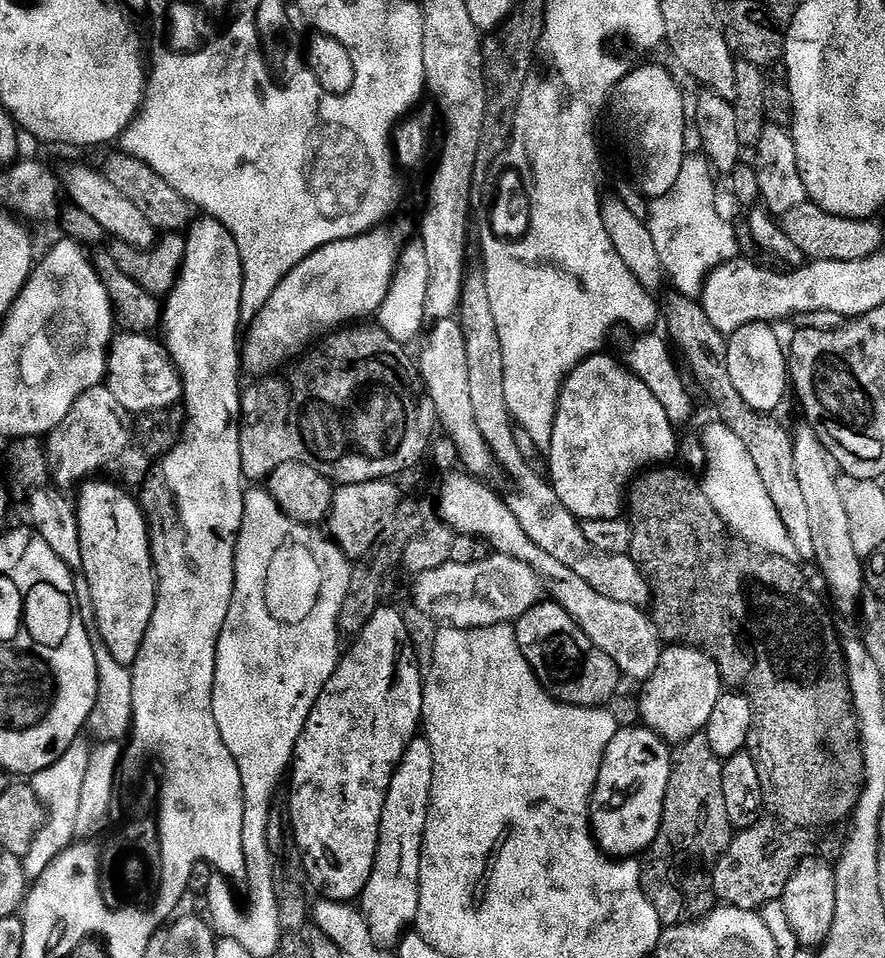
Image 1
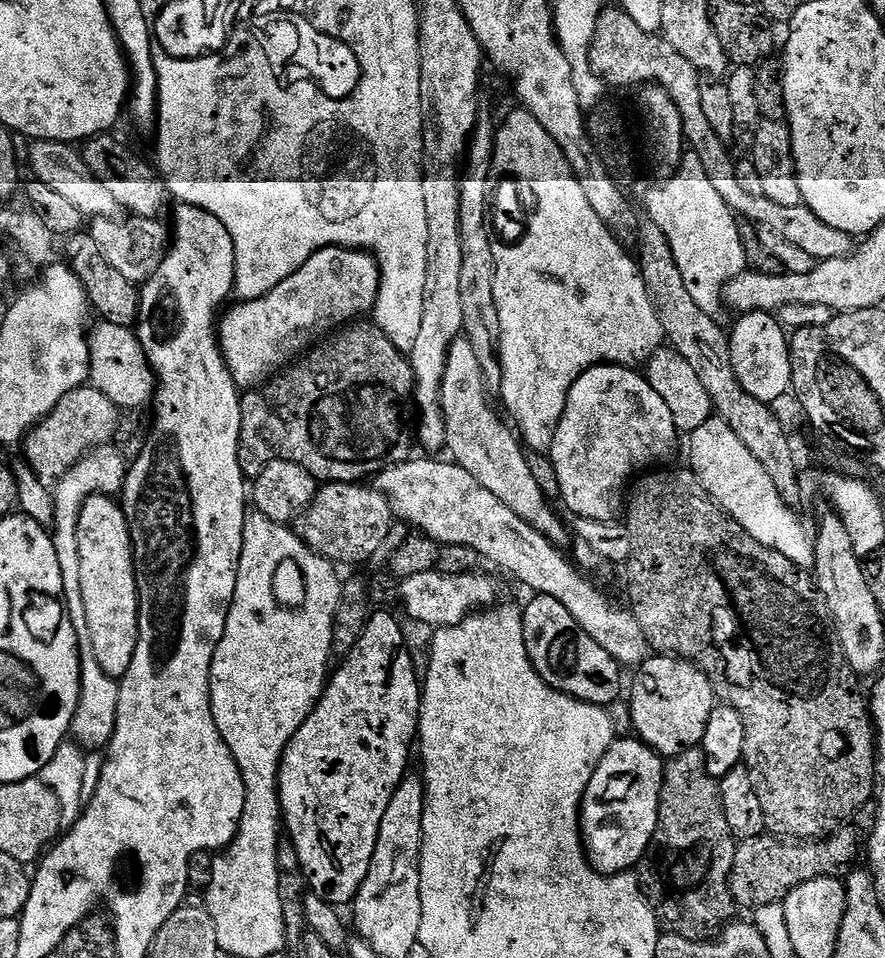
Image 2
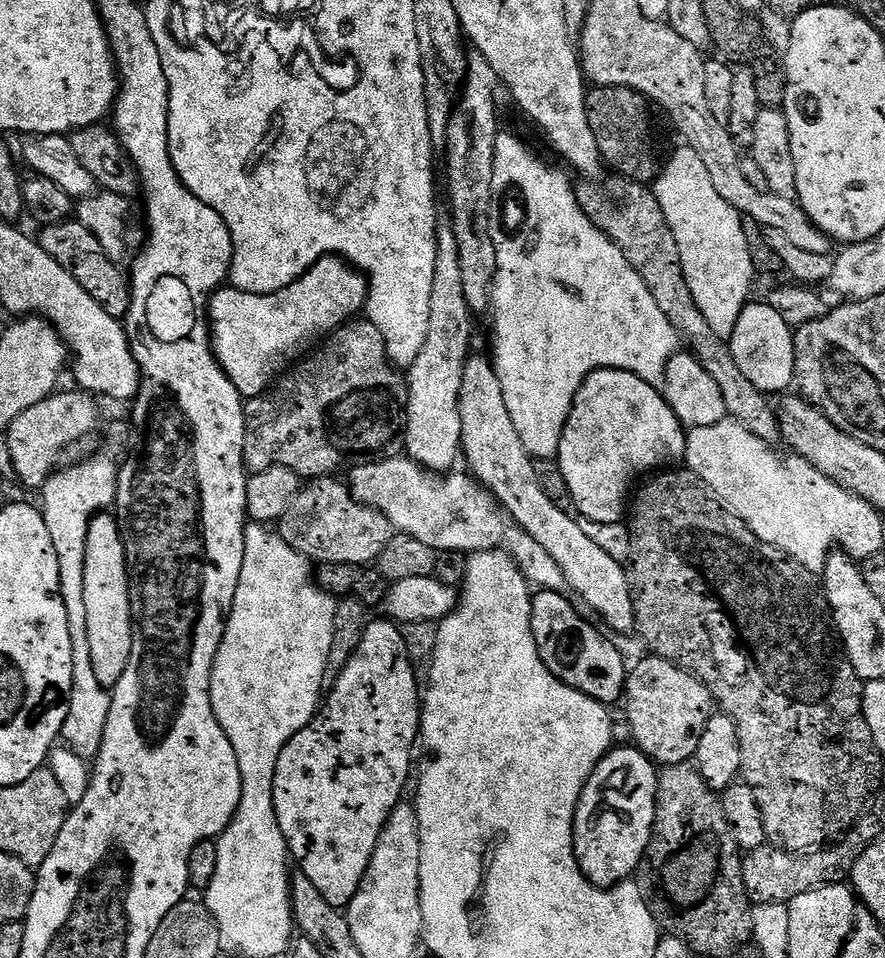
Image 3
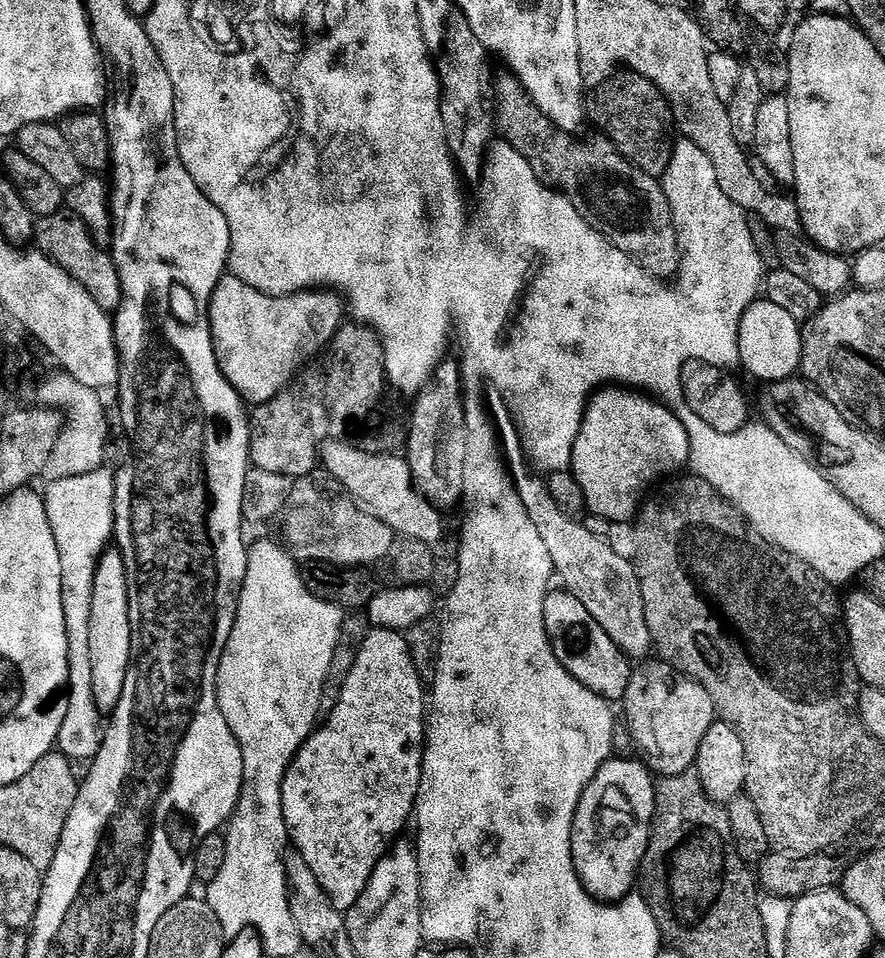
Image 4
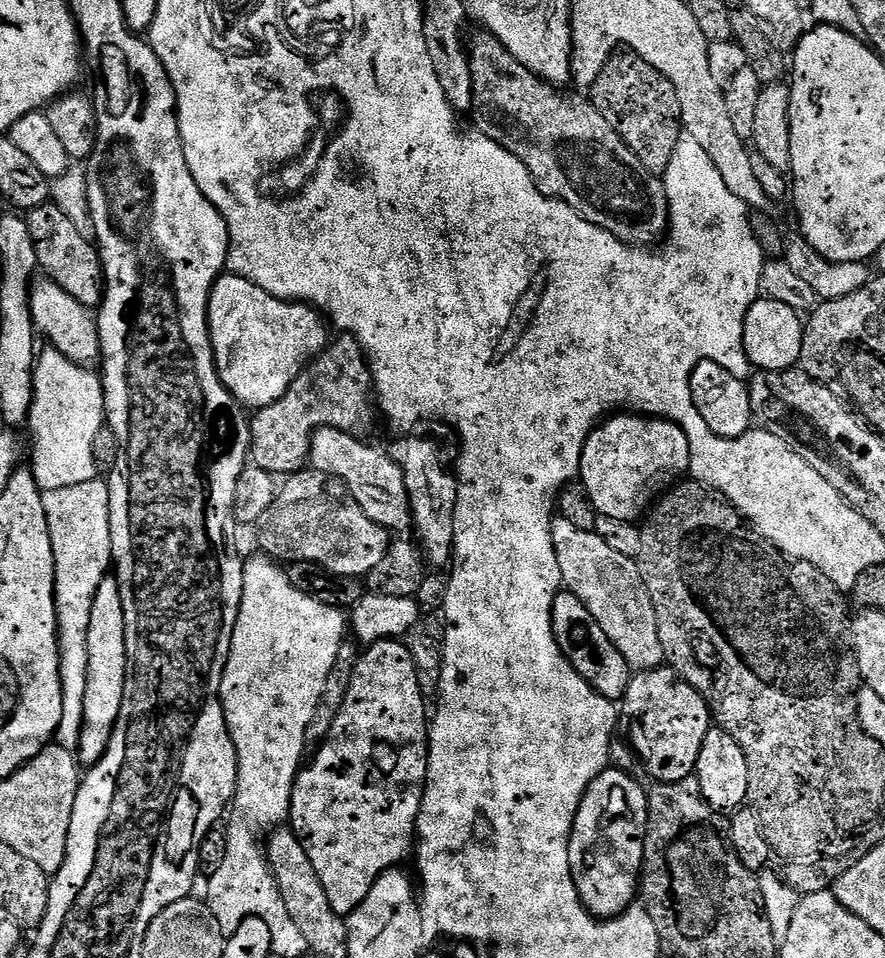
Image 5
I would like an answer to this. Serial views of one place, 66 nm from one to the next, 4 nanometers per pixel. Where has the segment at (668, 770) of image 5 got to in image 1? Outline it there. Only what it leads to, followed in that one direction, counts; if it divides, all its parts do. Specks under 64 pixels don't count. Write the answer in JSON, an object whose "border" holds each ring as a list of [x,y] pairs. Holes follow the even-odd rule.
{"border":[[[668,646],[660,653],[660,661],[649,680],[643,681],[640,701],[640,718],[643,727],[658,734],[669,745],[685,744],[690,738],[701,735],[710,722],[710,714],[722,695],[722,681],[716,663],[705,652],[695,653],[697,664],[684,664],[679,647]]]}

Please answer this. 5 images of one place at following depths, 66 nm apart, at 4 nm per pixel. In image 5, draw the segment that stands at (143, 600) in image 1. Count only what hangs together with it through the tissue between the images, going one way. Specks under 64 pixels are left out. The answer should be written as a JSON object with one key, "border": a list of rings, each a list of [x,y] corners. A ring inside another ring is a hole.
{"border":[[[115,575],[105,576],[102,586],[98,586],[98,594],[94,594],[94,607],[90,610],[90,634],[86,634],[86,650],[90,654],[90,666],[86,666],[86,706],[82,706],[78,760],[81,765],[91,766],[102,759],[106,754],[106,746],[110,746],[126,690],[126,622],[120,584]]]}

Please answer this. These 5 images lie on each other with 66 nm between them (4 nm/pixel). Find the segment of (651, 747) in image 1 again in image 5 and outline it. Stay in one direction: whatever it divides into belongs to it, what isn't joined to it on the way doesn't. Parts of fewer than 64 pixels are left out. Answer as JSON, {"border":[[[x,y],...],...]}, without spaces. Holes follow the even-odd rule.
{"border":[[[609,767],[590,782],[578,814],[570,826],[568,837],[568,865],[574,878],[580,900],[590,915],[608,922],[621,916],[637,899],[640,878],[644,867],[644,839],[648,833],[648,794],[645,785],[635,780],[635,775]]]}

